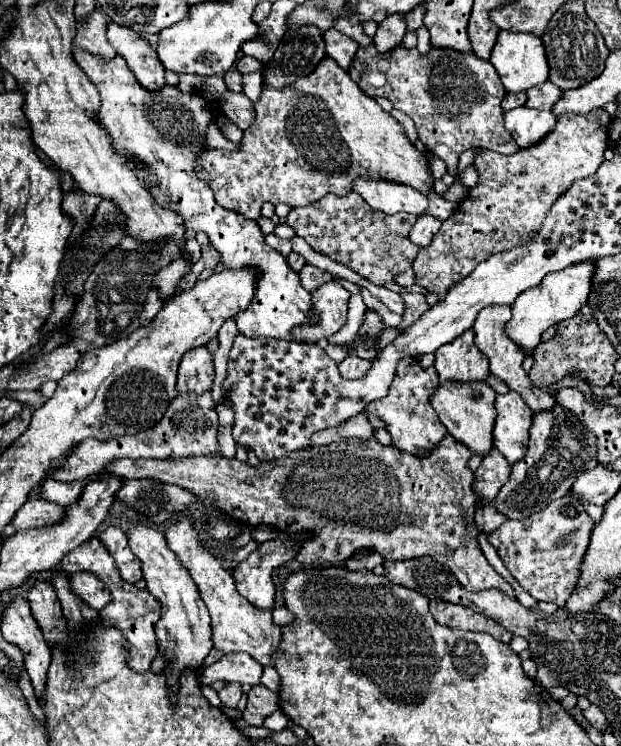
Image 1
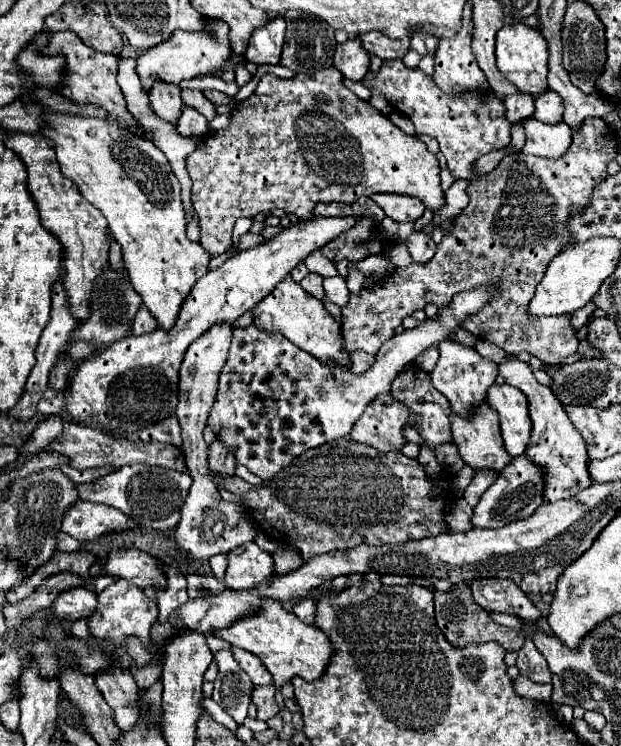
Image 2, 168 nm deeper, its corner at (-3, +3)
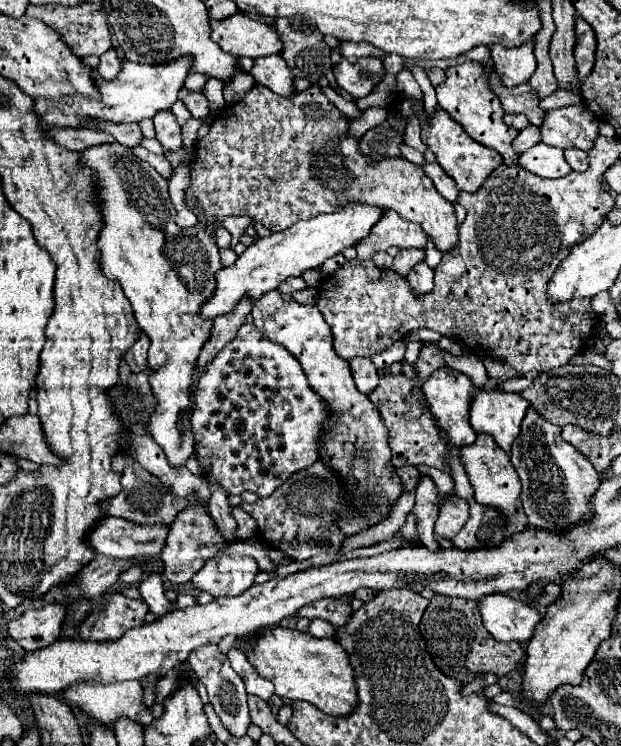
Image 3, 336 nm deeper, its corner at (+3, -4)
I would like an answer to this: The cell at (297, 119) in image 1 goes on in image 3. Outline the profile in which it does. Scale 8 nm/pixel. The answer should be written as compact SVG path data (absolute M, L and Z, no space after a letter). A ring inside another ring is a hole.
M256 84L240 102L226 106L224 112L214 118L208 136L196 142L196 160L190 166L190 188L186 192L188 206L208 224L210 232L214 232L212 222L222 222L226 216L256 216L256 222L264 228L280 232L298 220L308 220L322 212L334 212L350 202L382 206L396 210L404 220L418 222L440 252L450 252L458 242L454 204L438 194L432 180L420 170L420 166L414 166L406 158L372 162L358 152L358 140L348 138L346 132L348 118L320 92L318 86L298 92L292 98L284 98L266 86ZM192 198L198 198L204 214L194 208Z

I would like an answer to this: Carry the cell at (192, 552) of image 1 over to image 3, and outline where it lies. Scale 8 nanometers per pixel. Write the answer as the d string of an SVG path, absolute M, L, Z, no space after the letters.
M278 626L266 630L254 642L254 648L248 648L248 658L258 674L276 686L276 694L282 698L306 700L332 716L348 716L358 706L350 658L334 638L312 638L310 634Z

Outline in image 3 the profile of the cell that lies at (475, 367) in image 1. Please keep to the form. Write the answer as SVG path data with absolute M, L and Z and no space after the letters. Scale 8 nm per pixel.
M440 368L436 370L422 386L422 392L424 392L424 398L428 402L428 408L436 420L436 424L446 432L446 438L456 446L456 448L462 448L462 446L468 446L476 440L476 432L472 430L470 426L470 420L468 420L468 410L470 410L470 400L472 396L478 392L470 378L466 374L448 374L446 368Z

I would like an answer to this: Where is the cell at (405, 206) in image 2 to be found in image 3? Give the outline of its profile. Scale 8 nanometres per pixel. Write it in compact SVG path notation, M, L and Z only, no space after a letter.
M386 210L380 222L372 228L370 236L358 242L356 252L358 252L358 260L370 260L374 252L388 250L390 246L396 246L400 250L404 248L424 250L426 244L428 244L428 236L416 222L408 222L400 218L394 210Z

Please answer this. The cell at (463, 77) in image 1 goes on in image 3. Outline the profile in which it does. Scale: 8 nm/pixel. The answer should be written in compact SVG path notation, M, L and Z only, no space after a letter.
M402 98L402 100L398 102L398 110L402 112L404 118L408 118L408 116L412 116L412 114L416 114L416 116L420 118L420 122L422 122L422 142L436 154L436 162L446 170L446 174L454 178L458 190L476 192L476 190L484 184L484 180L486 180L496 168L500 168L500 166L504 164L504 162L502 162L502 156L500 156L496 150L490 150L490 148L482 146L480 142L472 140L472 138L466 134L466 130L464 130L458 122L454 122L442 108L436 108L436 112L432 114L432 118L428 118L428 116L424 116L426 112L424 112L424 106L422 106L422 104L418 104L418 102L414 102L414 100Z

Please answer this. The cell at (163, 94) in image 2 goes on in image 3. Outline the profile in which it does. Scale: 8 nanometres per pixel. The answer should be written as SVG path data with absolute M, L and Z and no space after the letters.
M164 110L154 116L154 126L156 126L156 140L164 148L164 154L176 152L182 148L182 138L180 138L180 126L170 110Z

